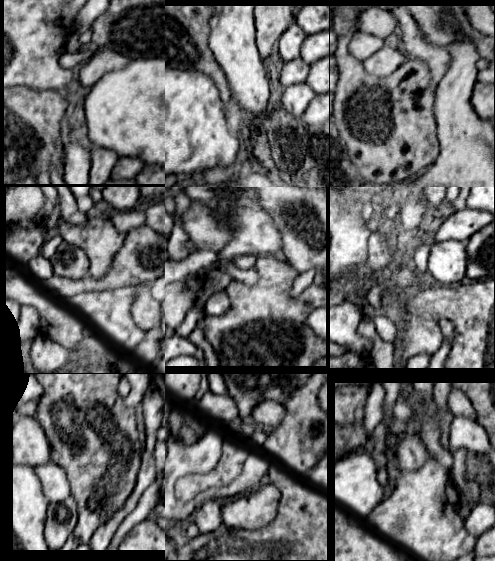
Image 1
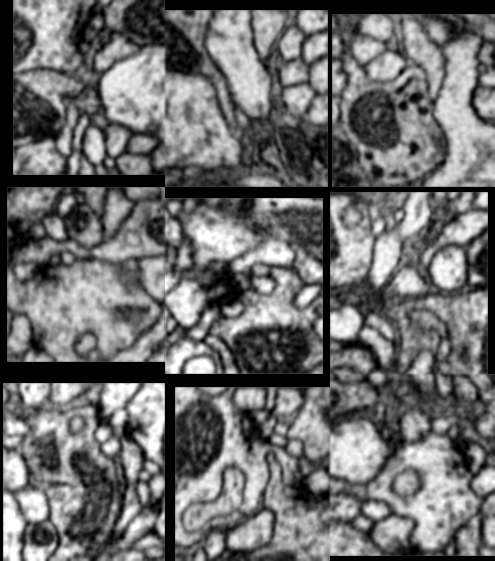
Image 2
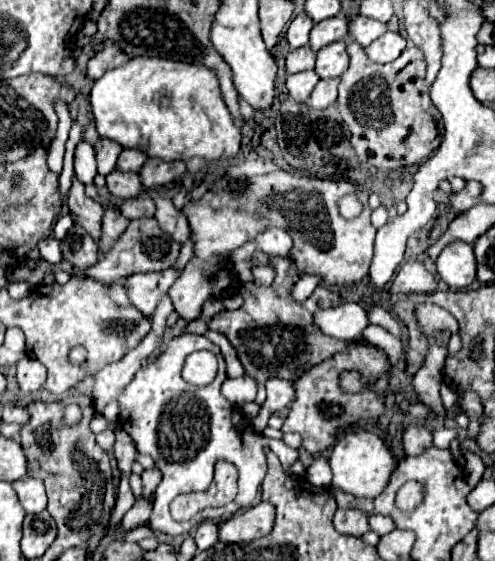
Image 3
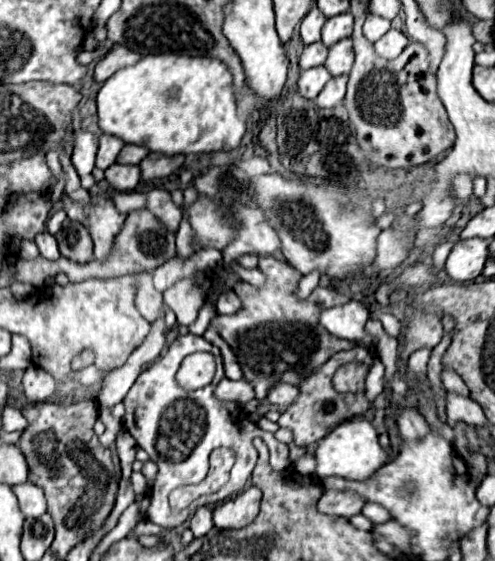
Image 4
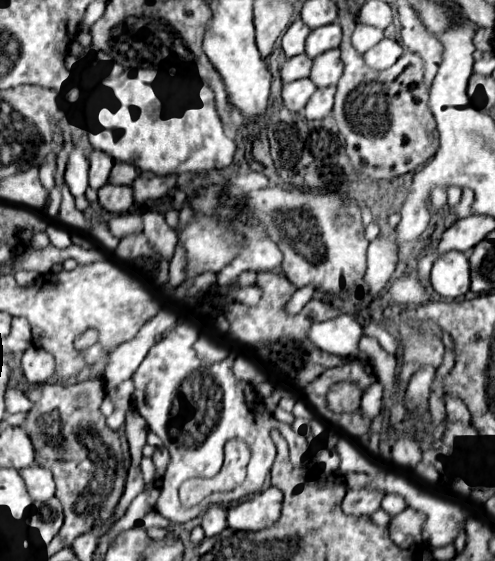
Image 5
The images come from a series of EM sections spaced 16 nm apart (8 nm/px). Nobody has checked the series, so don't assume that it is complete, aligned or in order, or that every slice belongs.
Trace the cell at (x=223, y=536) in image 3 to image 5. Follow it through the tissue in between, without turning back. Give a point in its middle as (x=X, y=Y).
(x=256, y=514)

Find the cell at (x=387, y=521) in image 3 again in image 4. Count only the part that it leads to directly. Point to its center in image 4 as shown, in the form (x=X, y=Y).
(x=374, y=512)

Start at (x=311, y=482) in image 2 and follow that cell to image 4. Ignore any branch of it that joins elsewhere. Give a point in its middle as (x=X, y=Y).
(x=307, y=464)

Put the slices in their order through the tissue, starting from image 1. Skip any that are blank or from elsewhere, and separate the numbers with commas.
1, 4, 5, 2, 3

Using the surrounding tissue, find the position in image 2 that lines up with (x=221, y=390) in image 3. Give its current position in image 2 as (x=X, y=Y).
(x=234, y=397)

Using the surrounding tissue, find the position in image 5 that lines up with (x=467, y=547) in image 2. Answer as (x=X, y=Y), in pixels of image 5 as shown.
(x=477, y=539)

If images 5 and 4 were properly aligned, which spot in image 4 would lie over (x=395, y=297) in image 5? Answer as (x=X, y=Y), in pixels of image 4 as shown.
(x=403, y=282)

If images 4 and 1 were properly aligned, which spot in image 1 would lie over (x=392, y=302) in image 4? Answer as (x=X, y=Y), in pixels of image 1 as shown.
(x=385, y=304)

